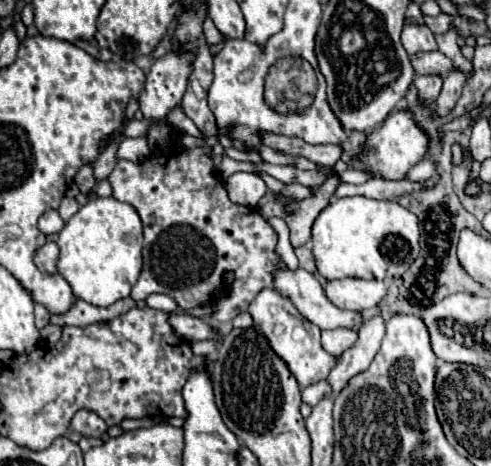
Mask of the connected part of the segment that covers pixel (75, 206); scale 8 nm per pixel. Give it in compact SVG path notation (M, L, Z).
M62 198L62 202L60 202L60 208L58 208L58 212L60 212L60 216L62 216L62 220L66 222L66 220L70 220L76 212L80 210L80 204L76 202L76 198Z

